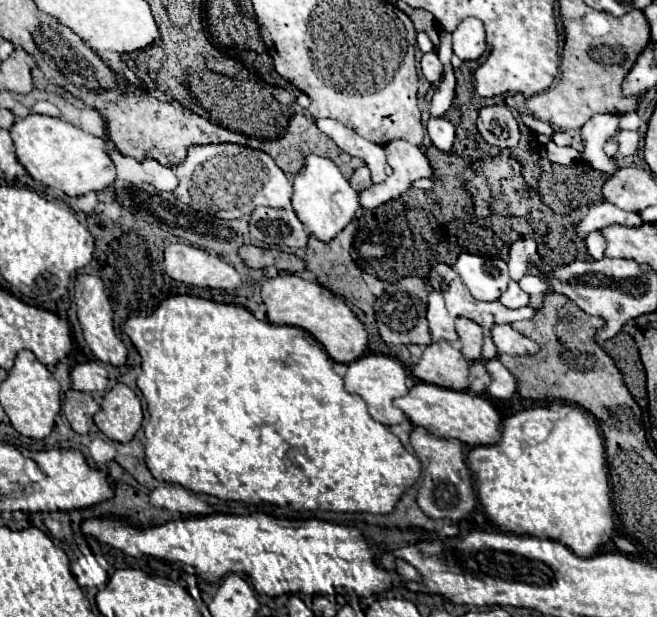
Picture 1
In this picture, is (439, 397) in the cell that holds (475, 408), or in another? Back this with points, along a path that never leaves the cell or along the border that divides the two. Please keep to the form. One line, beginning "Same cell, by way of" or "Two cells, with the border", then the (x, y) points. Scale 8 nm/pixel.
Same cell, by way of (457, 405)

